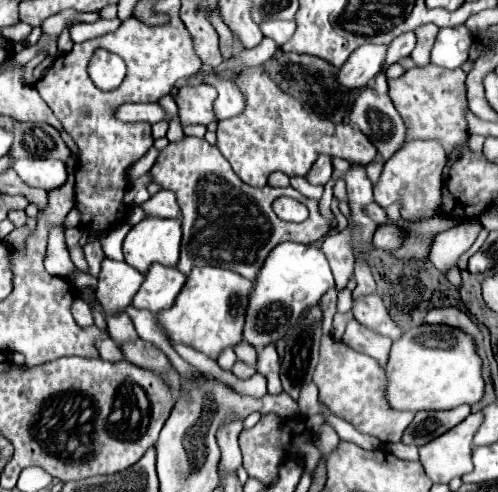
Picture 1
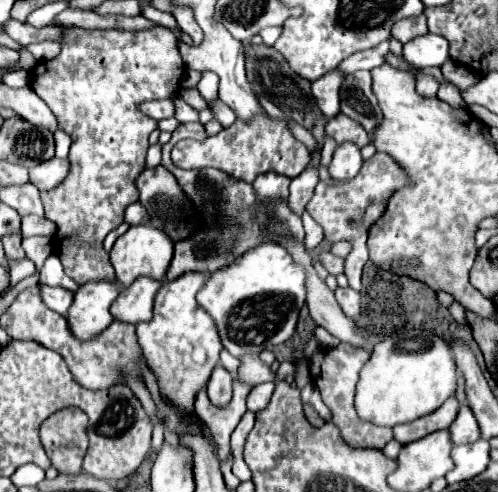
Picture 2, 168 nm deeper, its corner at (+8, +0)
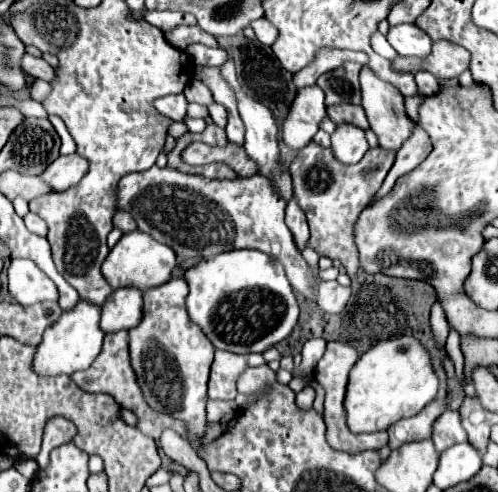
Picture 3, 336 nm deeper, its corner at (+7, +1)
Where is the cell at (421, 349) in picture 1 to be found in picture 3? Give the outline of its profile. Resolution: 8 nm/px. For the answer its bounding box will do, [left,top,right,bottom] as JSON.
[345,335,439,433]

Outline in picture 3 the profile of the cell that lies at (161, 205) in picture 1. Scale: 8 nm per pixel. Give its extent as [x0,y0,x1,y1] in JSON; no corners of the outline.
[113,211,137,233]

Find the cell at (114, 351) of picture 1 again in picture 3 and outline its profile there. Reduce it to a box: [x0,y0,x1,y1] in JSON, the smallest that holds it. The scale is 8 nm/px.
[36,417,75,467]

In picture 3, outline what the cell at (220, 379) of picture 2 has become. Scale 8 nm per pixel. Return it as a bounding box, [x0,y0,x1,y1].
[208,349,247,399]

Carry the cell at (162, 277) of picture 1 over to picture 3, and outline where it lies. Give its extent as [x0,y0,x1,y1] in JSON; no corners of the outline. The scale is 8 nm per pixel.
[99,287,143,333]

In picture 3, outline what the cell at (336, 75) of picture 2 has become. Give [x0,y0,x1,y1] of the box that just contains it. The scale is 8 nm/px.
[281,85,327,149]

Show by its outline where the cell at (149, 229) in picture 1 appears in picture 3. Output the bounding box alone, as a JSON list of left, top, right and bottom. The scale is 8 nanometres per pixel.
[101,231,177,291]

